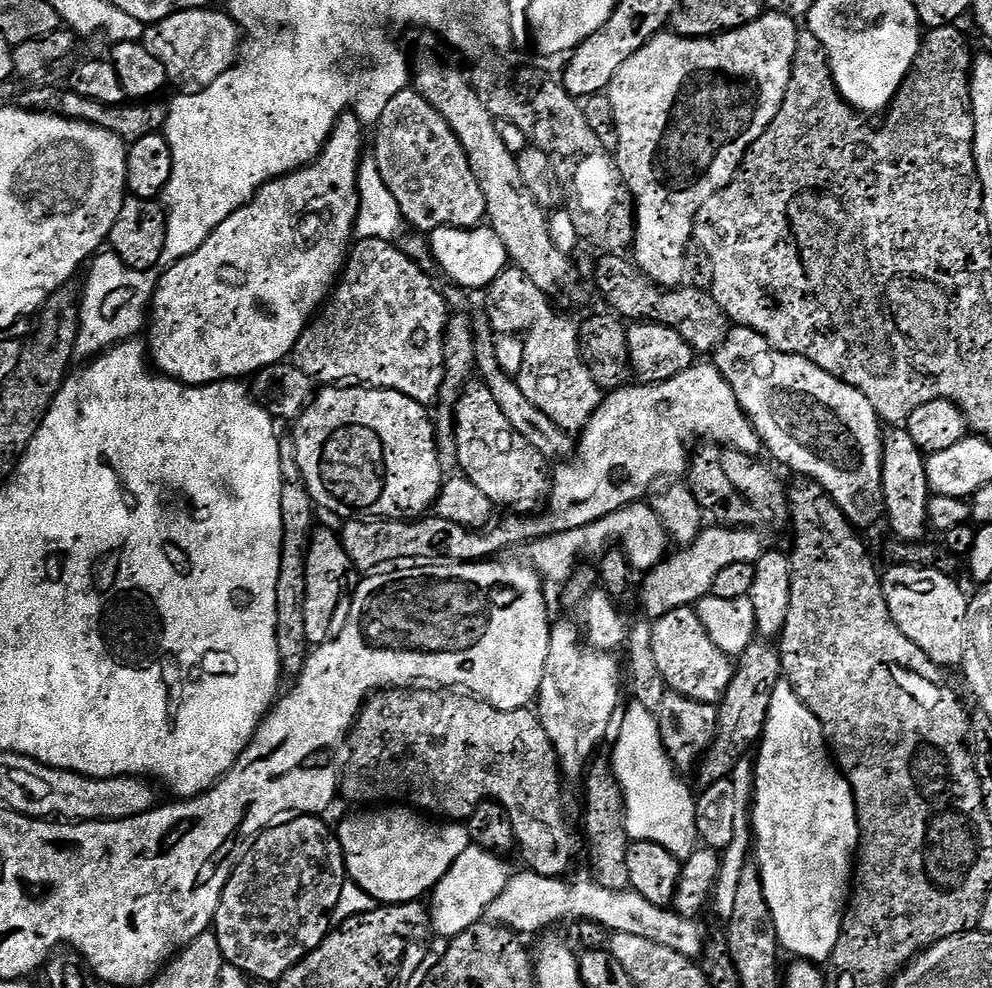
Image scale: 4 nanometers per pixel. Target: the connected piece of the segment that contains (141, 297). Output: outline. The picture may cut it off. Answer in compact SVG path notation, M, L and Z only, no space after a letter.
M100 258L93 259L90 267L87 269L88 281L83 281L82 295L80 298L80 329L76 339L76 356L82 358L95 358L102 352L120 344L123 340L133 339L136 332L145 327L146 313L150 308L152 293L156 290L156 281L158 279L155 271L139 272L133 268L115 266L116 268L104 268Z

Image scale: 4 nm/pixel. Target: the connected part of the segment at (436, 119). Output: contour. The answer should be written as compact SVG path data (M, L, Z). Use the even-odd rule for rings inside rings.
M405 90L394 94L386 110L382 110L382 118L374 126L374 132L374 155L382 182L386 182L386 190L394 194L394 202L398 202L401 217L416 227L413 229L430 234L435 228L478 228L485 223L488 214L486 198L482 194L482 186L478 186L478 178L474 178L474 170L470 170L462 142L458 142L446 118L442 118L442 114L438 114L438 110L434 110L434 106L430 106L430 102L426 102L419 92Z

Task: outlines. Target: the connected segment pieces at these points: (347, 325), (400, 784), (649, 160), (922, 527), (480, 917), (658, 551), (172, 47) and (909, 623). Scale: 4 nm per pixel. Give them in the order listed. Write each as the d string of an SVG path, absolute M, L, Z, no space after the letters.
M356 240L351 245L336 287L292 349L291 363L302 369L313 382L324 386L359 382L370 388L389 388L401 392L406 394L406 398L414 398L414 402L425 406L435 405L443 385L444 332L450 317L450 305L445 293L440 293L432 285L428 275L395 243Z
M389 688L368 697L348 737L348 764L346 760L342 768L339 795L352 804L368 804L364 806L395 802L448 822L467 821L484 800L497 800L506 814L510 814L516 848L524 855L528 863L525 865L543 876L563 877L564 871L575 862L576 855L579 852L581 855L582 840L578 832L576 837L568 821L560 759L556 757L539 715L528 708L513 712L498 710L479 696L460 690L421 688L424 688L421 692Z
M768 10L754 22L750 22L745 28L736 28L732 32L721 32L719 36L692 40L688 36L678 36L671 31L665 30L654 37L638 54L634 54L626 62L622 62L622 70L614 74L606 93L613 106L614 122L618 134L618 150L615 152L616 165L620 168L622 178L626 186L632 192L632 199L636 202L636 243L634 245L634 263L645 276L650 277L654 283L660 285L661 289L681 287L685 283L684 271L686 270L686 246L693 243L696 231L696 215L702 206L718 190L722 190L736 177L744 162L744 156L748 153L748 147L765 132L774 122L778 110L788 93L790 86L790 74L792 73L792 59L794 50L798 46L798 25L797 21L790 16L784 16L778 11Z
M892 426L883 433L884 449L882 450L882 488L884 490L883 511L888 516L888 524L892 527L894 535L902 542L920 542L930 532L928 523L928 501L930 489L928 487L928 475L926 474L926 456L918 446L914 446L914 438L910 438L907 427Z
M470 846L466 850L462 850L462 854L458 854L458 862L454 862L454 866L450 866L450 870L445 874L436 887L430 893L430 919L432 927L437 937L445 936L451 938L462 934L470 926L481 923L485 919L490 902L494 902L499 894L508 885L512 877L512 870L509 870L507 864L495 852L488 852L484 848Z
M644 502L630 504L628 507L618 510L614 514L610 514L606 518L596 520L584 528L575 528L566 533L555 533L553 536L546 536L539 540L534 540L527 545L526 550L528 550L529 558L532 559L533 566L536 567L550 583L563 586L568 583L568 579L572 576L573 572L577 571L578 563L576 564L576 555L578 555L579 552L585 552L586 555L593 556L593 558L603 556L610 547L610 541L608 541L608 539L610 539L611 536L616 539L613 541L618 542L619 547L623 548L627 554L629 564L640 574L647 573L649 570L655 568L661 560L665 559L666 553L669 551L668 544L670 545L670 537L668 531L664 529L663 523L659 520L658 513Z
M215 7L191 8L175 12L156 24L145 27L142 42L154 58L166 66L171 87L181 93L201 92L210 82L222 78L240 54L242 33L227 11L215 12Z
M897 563L882 576L886 606L902 634L921 648L935 664L959 665L964 659L964 647L968 645L966 610L969 597L952 581L947 572L936 568L918 568L914 564Z

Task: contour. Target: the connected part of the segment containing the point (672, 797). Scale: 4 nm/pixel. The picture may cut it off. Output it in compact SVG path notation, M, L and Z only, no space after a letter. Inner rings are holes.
M629 704L628 713L619 717L615 729L616 745L610 755L616 781L624 795L624 828L629 841L654 842L666 846L672 856L687 858L698 848L694 792L692 796L691 790L680 784L681 777L674 774L672 761L662 746L662 734L654 713L641 704Z

